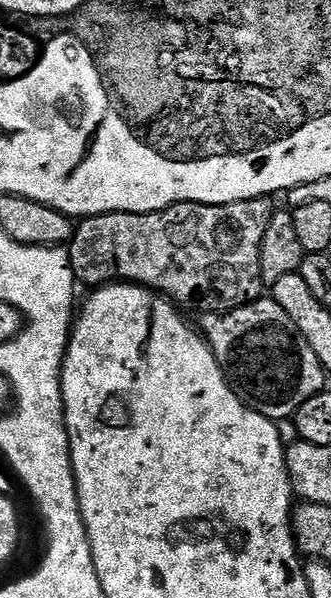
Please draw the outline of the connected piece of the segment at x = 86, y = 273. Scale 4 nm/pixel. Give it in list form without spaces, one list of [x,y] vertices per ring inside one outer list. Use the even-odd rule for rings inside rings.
[[[271,198],[247,199],[226,205],[176,203],[164,211],[126,213],[115,211],[90,215],[79,220],[66,250],[77,280],[88,289],[109,283],[134,283],[184,307],[197,307],[200,313],[223,313],[245,307],[261,298],[265,283],[260,276],[262,237],[270,225],[274,204]]]

